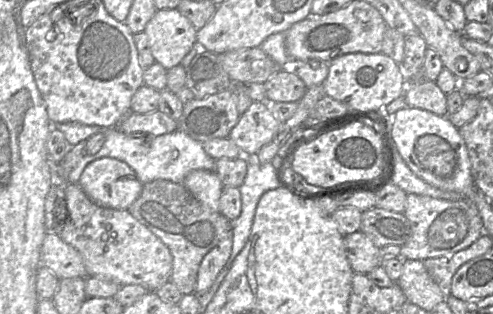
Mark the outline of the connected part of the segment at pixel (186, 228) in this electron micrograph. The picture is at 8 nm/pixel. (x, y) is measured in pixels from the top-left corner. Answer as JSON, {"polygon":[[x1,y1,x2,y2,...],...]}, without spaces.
{"polygon":[[157,179,143,185,137,200,127,209,141,224,146,226,168,247,173,258,170,282,175,284,183,295,196,291,197,276,203,258,223,239,232,236,233,222,220,211,212,211,200,203,182,183]]}

